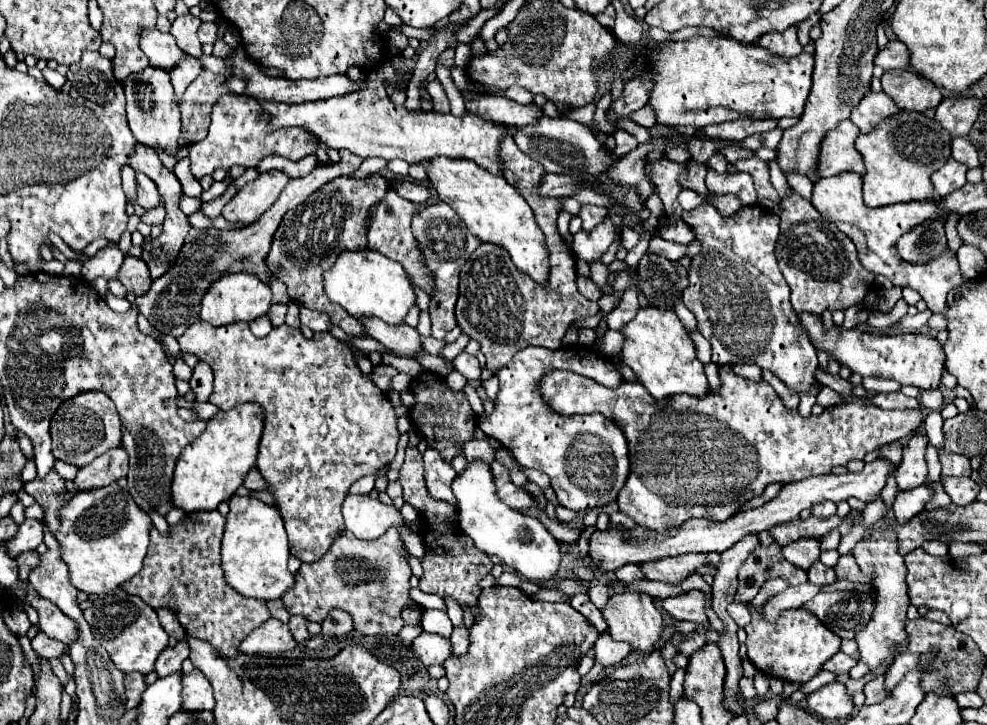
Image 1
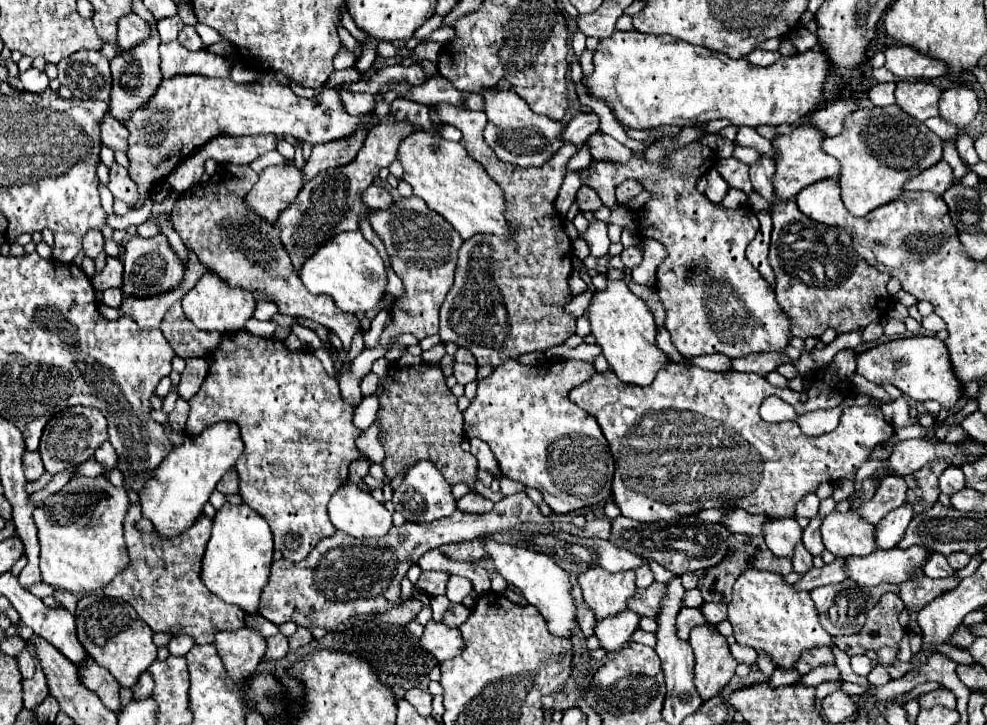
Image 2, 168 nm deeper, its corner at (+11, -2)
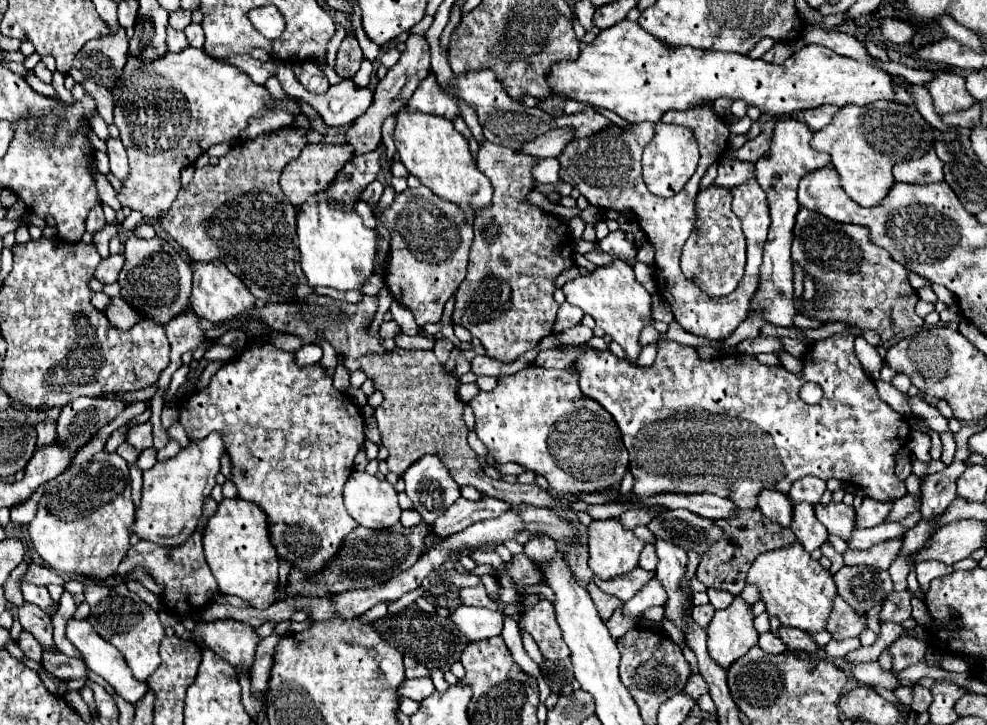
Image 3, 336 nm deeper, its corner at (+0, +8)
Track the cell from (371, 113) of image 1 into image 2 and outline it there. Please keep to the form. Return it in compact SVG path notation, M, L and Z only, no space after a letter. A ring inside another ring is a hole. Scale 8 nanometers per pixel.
M265 75L261 81L257 83L245 83L245 85L237 85L229 79L209 79L209 77L175 77L173 81L161 81L161 87L157 89L157 95L153 97L153 101L149 101L149 105L145 109L139 109L131 119L129 125L125 125L129 129L129 175L133 177L133 181L137 181L139 185L139 193L141 193L141 201L139 205L145 201L147 191L157 183L163 181L167 177L169 171L173 171L173 167L177 167L183 157L189 157L189 153L193 153L195 149L199 149L199 145L203 145L205 141L209 141L211 137L215 137L217 133L229 133L229 135L261 135L261 133L275 133L275 135L293 135L295 139L309 143L309 145L319 145L319 143L329 143L335 139L345 139L351 137L353 133L367 129L371 131L377 123L381 121L407 121L413 125L413 133L417 131L427 131L433 137L439 137L439 127L431 121L429 115L429 107L415 103L415 101L403 101L401 103L401 111L389 111L383 117L377 115L349 115L345 111L345 105L341 103L339 95L335 89L327 89L323 93L319 93L315 99L303 99L297 97L291 87L281 85L273 75Z

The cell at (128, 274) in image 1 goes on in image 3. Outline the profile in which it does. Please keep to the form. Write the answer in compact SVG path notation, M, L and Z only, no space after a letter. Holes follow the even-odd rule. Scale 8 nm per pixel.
M110 255L108 259L102 259L102 263L94 271L94 279L100 283L116 283L118 273L124 265L124 255Z

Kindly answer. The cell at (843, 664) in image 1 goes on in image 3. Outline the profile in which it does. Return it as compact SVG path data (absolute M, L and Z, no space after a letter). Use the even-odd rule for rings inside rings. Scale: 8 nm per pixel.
M780 625L776 631L776 637L780 637L792 651L800 651L800 653L816 653L820 647L810 639L808 633L800 631L800 629L792 629L792 627L784 627Z

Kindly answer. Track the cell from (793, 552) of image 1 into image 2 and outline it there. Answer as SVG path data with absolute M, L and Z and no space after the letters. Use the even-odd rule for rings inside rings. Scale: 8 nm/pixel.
M773 519L765 525L765 543L773 551L775 557L793 557L795 545L801 543L803 529L795 519Z

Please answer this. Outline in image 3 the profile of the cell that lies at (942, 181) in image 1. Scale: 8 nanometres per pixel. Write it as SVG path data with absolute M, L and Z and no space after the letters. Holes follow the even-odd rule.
M930 149L920 159L910 159L910 161L896 163L896 167L892 167L892 173L894 173L896 181L926 185L926 183L934 183L934 181L944 179L942 167L944 167L944 163Z

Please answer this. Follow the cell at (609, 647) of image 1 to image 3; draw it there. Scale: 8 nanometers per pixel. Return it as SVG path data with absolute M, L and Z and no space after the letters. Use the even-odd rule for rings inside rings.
M652 577L630 601L624 603L624 615L626 617L640 617L642 611L646 611L648 607L654 607L654 605L664 605L668 599L666 591L664 591L664 585Z

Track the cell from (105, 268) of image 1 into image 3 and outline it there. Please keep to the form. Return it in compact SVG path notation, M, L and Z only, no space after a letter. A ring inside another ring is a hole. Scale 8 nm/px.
M98 205L98 207L94 207L90 211L90 215L86 219L86 231L88 233L94 233L94 231L102 229L104 225L106 225L106 221L104 221L104 213L102 213L102 205Z

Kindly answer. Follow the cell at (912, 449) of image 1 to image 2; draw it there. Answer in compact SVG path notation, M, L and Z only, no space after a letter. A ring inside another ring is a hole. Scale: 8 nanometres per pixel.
M885 477L877 487L873 499L859 509L859 515L877 525L891 509L903 505L907 499L907 483L903 477Z

